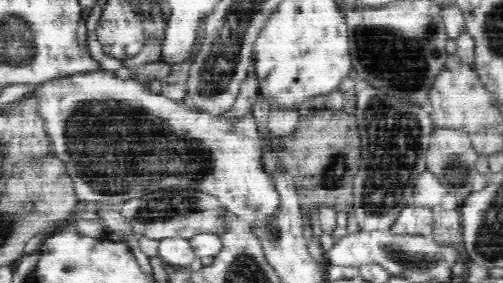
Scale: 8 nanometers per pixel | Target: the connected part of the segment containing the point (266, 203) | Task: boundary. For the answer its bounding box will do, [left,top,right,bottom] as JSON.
[29,70,280,228]

